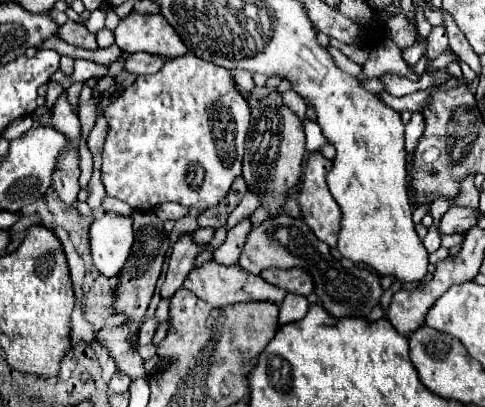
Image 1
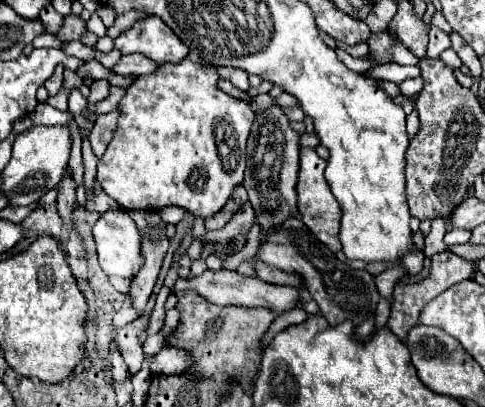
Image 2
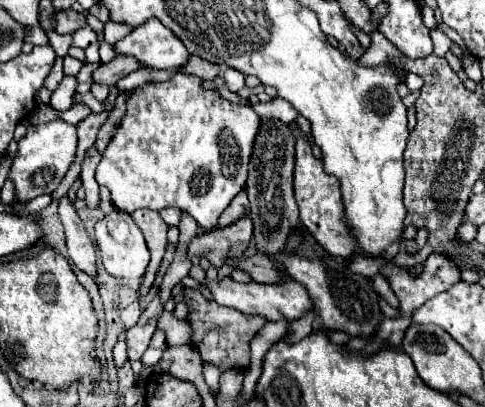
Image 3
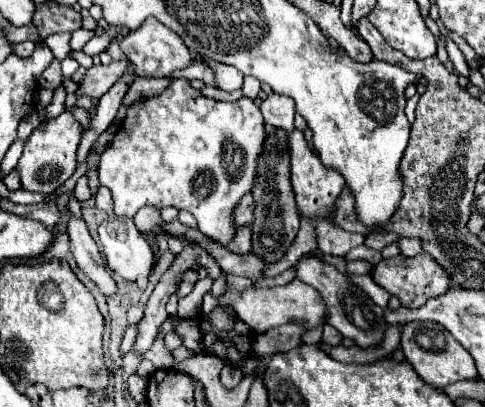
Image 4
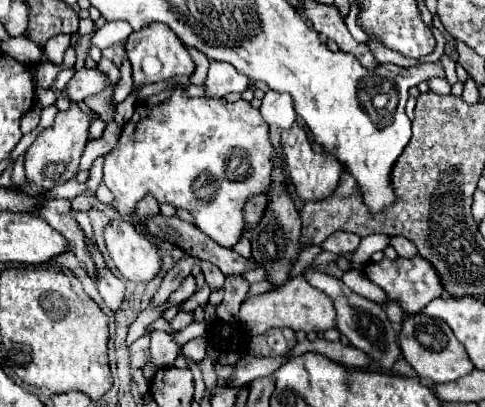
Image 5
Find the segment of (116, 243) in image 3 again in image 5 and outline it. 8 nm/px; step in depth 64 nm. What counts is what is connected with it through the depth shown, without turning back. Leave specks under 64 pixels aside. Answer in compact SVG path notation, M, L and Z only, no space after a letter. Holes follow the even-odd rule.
M116 220L106 226L106 246L112 262L126 280L150 282L162 268L156 246L134 230L128 220Z

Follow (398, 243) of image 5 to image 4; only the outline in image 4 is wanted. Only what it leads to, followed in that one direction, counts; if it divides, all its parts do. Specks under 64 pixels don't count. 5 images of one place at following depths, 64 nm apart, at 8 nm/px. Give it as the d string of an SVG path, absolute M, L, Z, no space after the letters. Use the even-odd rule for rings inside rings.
M402 237L397 241L400 253L406 257L414 257L422 252L422 244L419 238Z

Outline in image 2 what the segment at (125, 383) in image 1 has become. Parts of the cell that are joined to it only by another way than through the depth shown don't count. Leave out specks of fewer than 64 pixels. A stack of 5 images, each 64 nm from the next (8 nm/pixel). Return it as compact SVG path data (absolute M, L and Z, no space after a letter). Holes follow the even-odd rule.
M114 346L112 348L112 376L114 376L114 384L124 382L126 376L128 376L126 372L128 372L128 368L126 368L122 356L120 356L120 350Z

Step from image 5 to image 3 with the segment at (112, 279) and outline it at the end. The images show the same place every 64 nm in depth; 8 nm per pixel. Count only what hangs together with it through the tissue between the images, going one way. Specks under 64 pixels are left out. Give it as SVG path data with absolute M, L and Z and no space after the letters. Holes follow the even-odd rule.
M64 196L58 206L64 230L66 230L66 246L68 246L68 258L88 276L98 280L98 268L96 268L96 248L90 240L80 216L76 214L76 208L72 206L70 198Z

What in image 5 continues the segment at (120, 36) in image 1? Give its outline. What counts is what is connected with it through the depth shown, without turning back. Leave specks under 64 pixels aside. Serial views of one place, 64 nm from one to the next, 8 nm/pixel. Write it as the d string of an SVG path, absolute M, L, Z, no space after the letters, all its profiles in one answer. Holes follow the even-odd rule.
M152 24L152 28L142 34L130 34L126 42L126 54L132 62L133 88L170 80L174 76L191 76L194 72L194 62L188 50L184 48L184 44L180 44L180 40L176 40L176 36L172 36L172 32L168 32L168 28L164 28L164 24Z

